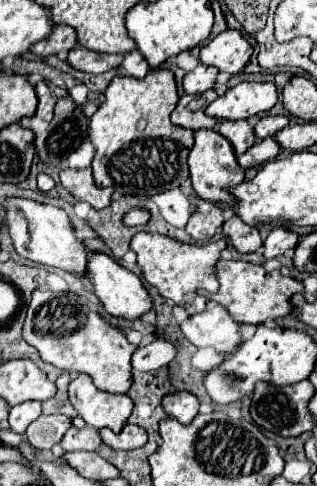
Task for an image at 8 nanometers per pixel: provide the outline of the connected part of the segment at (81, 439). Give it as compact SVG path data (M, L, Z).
M70 427L64 439L60 441L60 445L64 451L80 451L80 449L96 451L102 445L102 439L100 439L100 433L92 427L84 427L84 429Z

